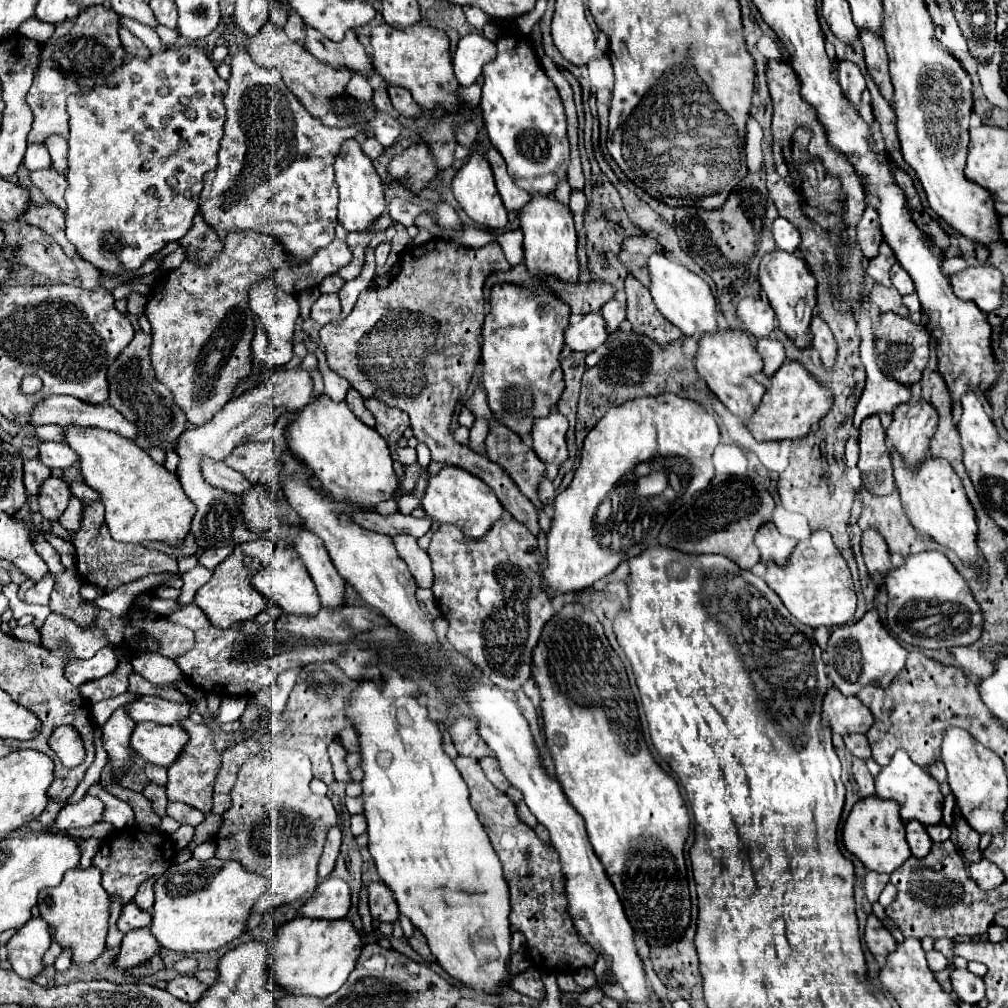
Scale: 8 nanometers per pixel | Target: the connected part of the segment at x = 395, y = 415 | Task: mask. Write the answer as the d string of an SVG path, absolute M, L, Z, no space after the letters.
M376 399L366 401L366 409L376 419L376 431L388 441L388 445L396 445L402 433L408 429L408 417L400 409L388 407Z

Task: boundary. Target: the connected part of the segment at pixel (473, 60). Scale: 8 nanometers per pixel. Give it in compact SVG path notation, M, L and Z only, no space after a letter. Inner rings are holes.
M470 33L460 39L456 53L452 57L454 73L460 85L470 87L482 73L482 65L492 61L496 55L496 45L480 33Z

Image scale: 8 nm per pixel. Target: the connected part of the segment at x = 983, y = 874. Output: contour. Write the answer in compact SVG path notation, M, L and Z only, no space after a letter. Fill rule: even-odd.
M980 859L978 863L972 863L968 869L970 869L970 877L972 877L972 879L978 883L978 887L984 889L984 891L998 887L998 885L1004 881L1002 871L1000 871L994 863L990 863L990 861L986 861L986 859Z

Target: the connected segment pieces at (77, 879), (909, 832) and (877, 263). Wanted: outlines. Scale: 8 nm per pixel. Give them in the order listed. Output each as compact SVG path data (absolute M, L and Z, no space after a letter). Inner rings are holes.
M94 867L70 869L58 887L42 889L38 899L38 909L42 919L46 919L56 929L54 941L58 941L62 949L70 949L74 965L78 967L88 965L102 955L108 935L110 897L100 885L98 869Z
M918 821L906 823L906 839L908 839L908 845L910 845L914 857L926 857L926 853L932 847L932 841L930 841L924 825Z
M882 243L882 245L880 245L880 253L878 253L878 257L874 257L874 259L870 261L870 265L868 265L868 269L866 269L866 275L868 275L874 283L878 283L878 285L892 287L892 283L890 283L890 269L892 269L894 263L896 263L896 257L894 257L892 249L890 249L886 243Z

